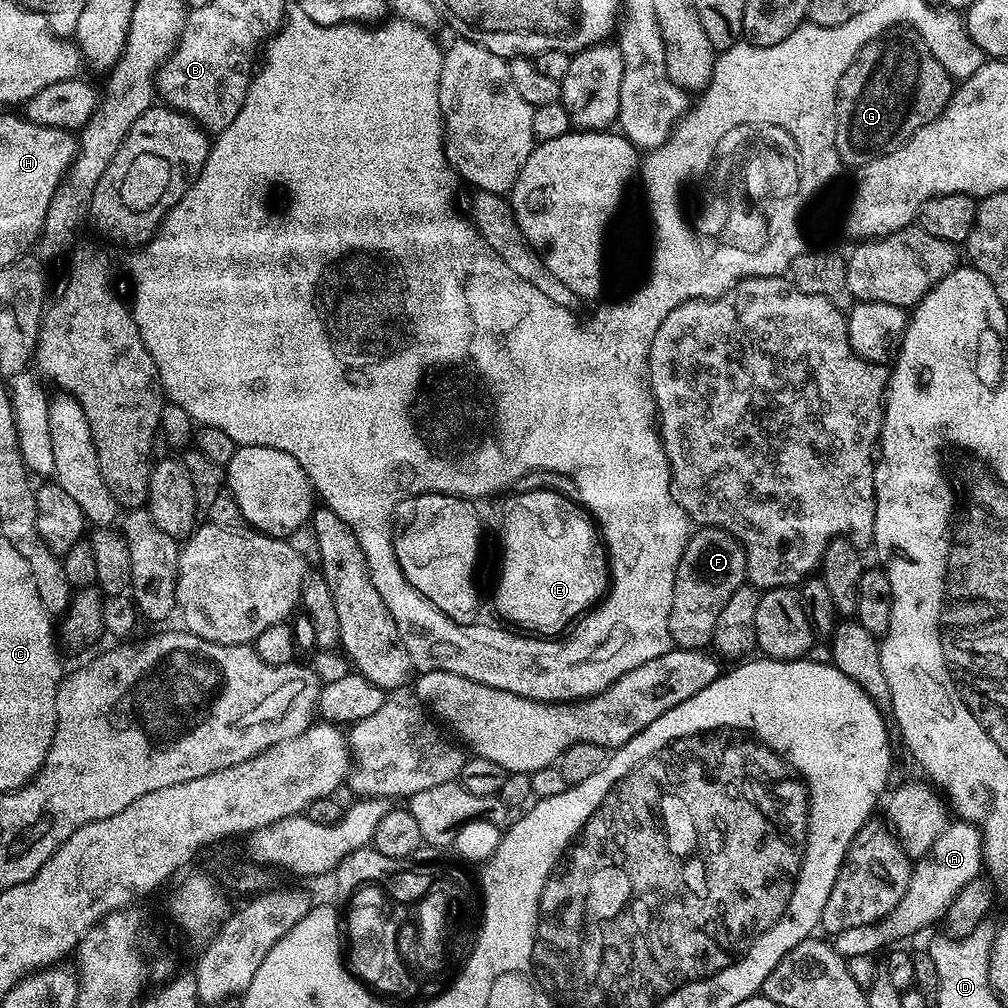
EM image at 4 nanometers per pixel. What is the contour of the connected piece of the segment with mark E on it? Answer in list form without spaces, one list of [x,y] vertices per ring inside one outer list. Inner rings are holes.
[[[536,488],[533,492],[520,492],[510,497],[504,512],[504,529],[500,532],[500,577],[496,580],[494,604],[501,621],[509,620],[517,624],[512,625],[517,629],[540,638],[559,637],[605,595],[610,584],[610,561],[597,525],[569,496],[548,488]]]

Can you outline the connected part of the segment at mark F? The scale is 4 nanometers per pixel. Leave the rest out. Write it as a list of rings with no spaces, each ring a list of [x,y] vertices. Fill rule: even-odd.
[[[697,527],[689,535],[674,578],[674,598],[668,627],[673,645],[677,648],[707,649],[712,642],[718,614],[722,614],[722,606],[730,602],[734,590],[745,584],[747,574],[748,556],[737,536],[724,528]]]

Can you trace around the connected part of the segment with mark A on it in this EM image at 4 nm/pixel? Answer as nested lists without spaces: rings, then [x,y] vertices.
[[[961,819],[949,823],[948,827],[942,830],[942,834],[938,834],[928,853],[915,861],[912,877],[906,886],[906,894],[902,894],[902,902],[894,906],[891,915],[874,924],[850,926],[850,930],[835,933],[830,940],[832,948],[845,958],[872,956],[879,948],[887,949],[892,946],[887,944],[904,940],[907,936],[930,927],[935,920],[941,921],[947,915],[948,908],[962,890],[962,886],[977,879],[984,867],[984,835],[979,827]]]

